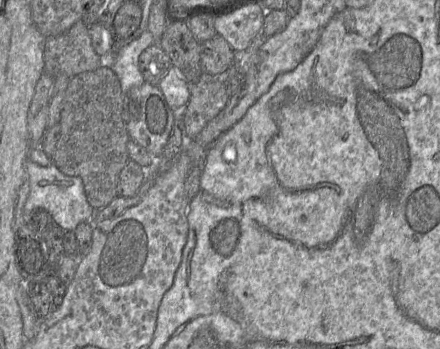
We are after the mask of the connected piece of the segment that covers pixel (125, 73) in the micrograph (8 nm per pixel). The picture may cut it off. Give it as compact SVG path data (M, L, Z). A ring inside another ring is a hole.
M146 30L139 38L127 44L117 55L104 59L106 64L111 65L120 81L123 101L124 95L130 89L145 82L139 69L139 56L152 44L154 44L153 36Z

